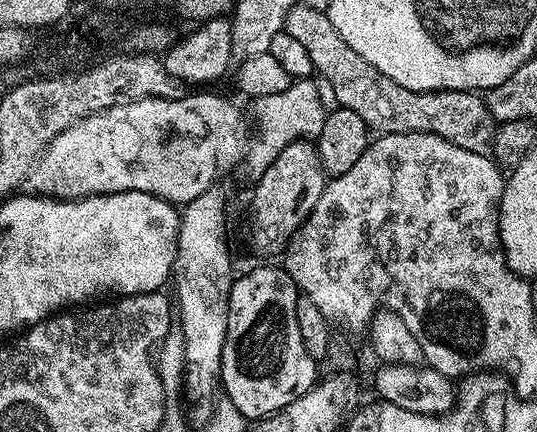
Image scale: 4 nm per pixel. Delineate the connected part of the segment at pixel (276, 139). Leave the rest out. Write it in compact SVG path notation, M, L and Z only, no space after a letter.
M311 78L293 81L282 93L270 93L270 97L255 100L256 140L247 144L242 155L242 168L252 181L259 179L269 165L286 149L286 145L311 140L319 136L326 108L319 99L319 89Z

